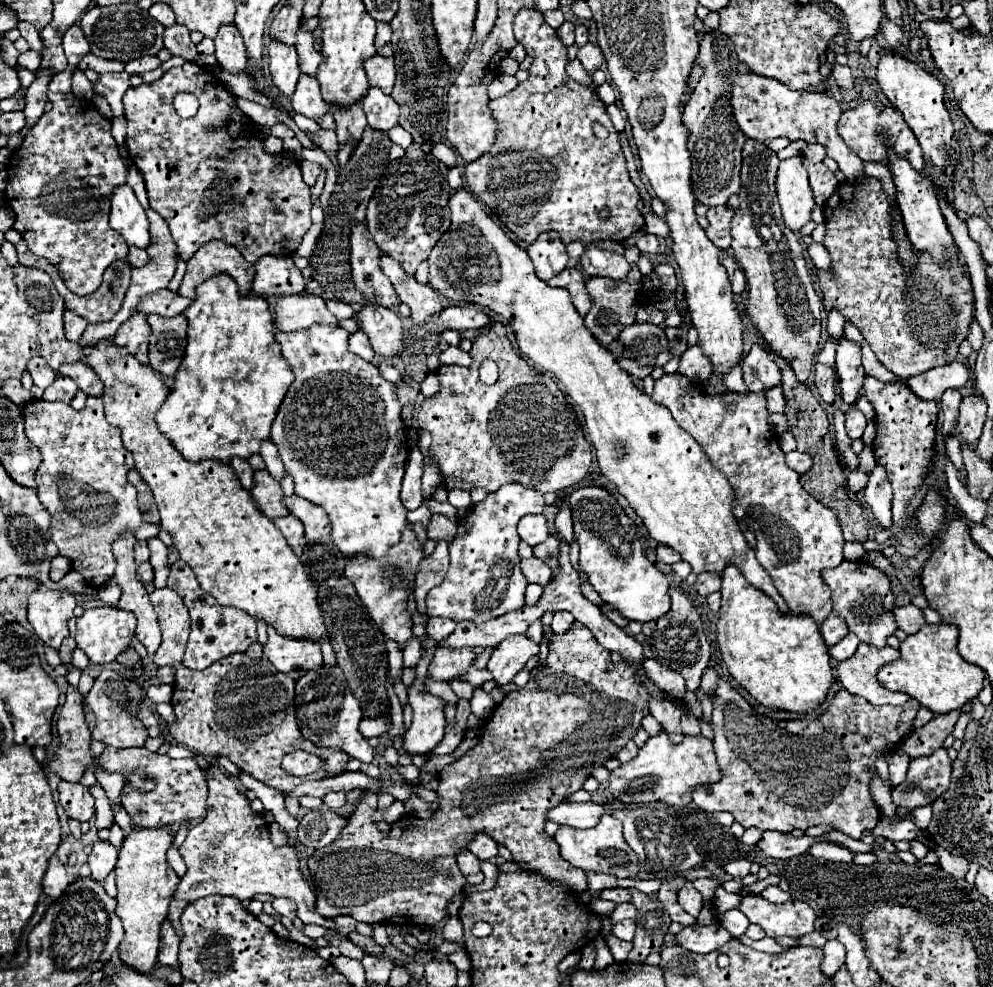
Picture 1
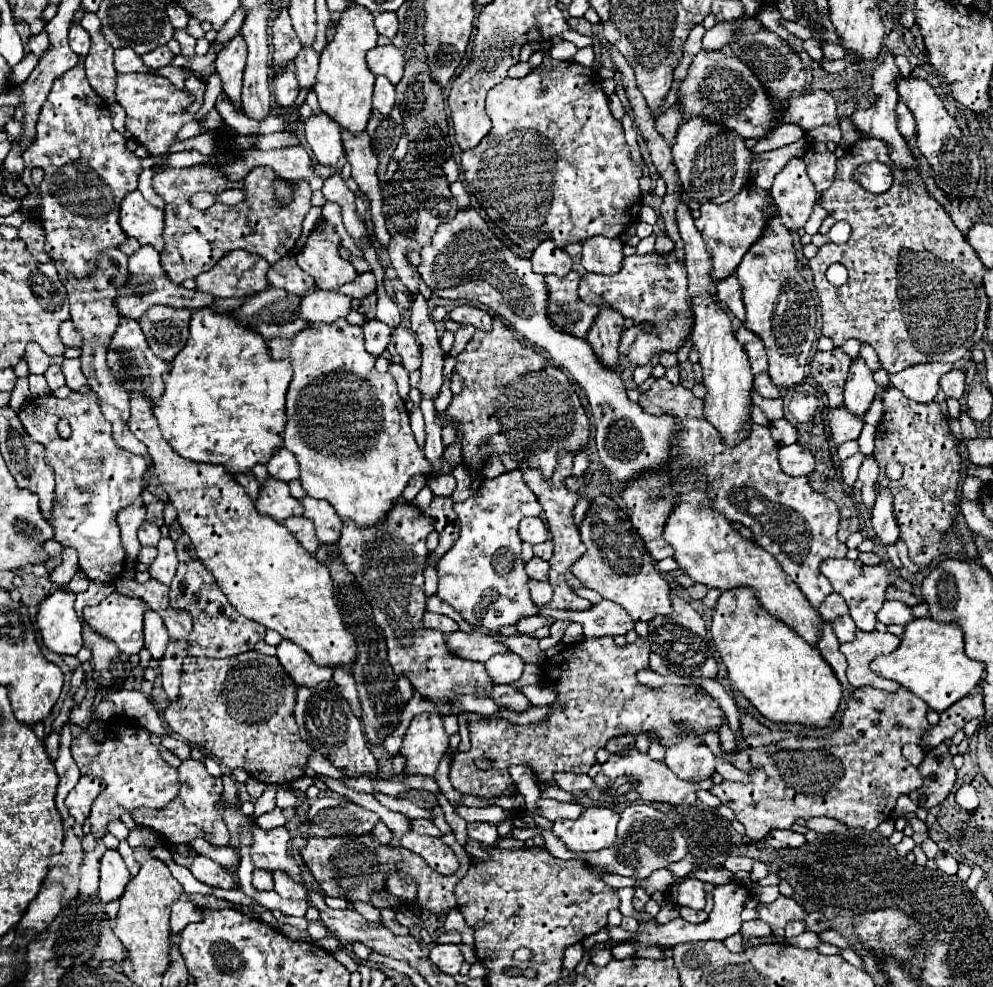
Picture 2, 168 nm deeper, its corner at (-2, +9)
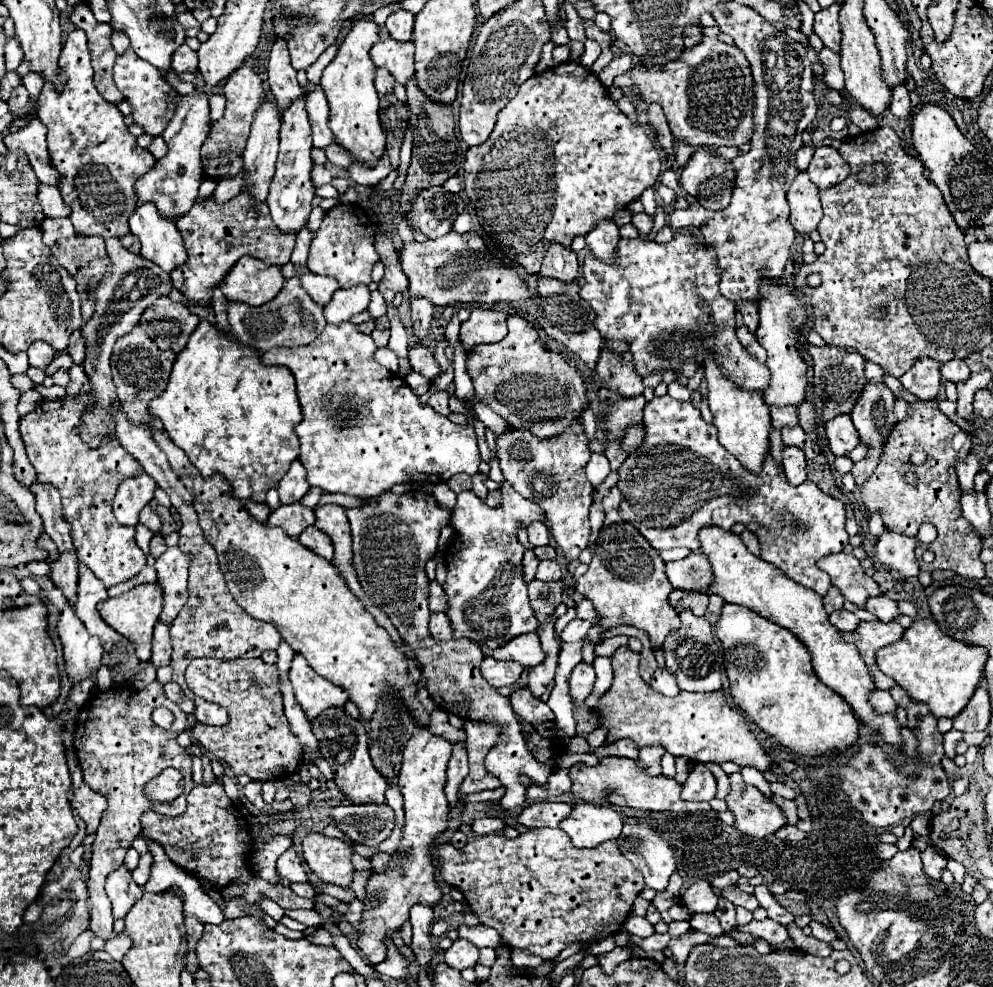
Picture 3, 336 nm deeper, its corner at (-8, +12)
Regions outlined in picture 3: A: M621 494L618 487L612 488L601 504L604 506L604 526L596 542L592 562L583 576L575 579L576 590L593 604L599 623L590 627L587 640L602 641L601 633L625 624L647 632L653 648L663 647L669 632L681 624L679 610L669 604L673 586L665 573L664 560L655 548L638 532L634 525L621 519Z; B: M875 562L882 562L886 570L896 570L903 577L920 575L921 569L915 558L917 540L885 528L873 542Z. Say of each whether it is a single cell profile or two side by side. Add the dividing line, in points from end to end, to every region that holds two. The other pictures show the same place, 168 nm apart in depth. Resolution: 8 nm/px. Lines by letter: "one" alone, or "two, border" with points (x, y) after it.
A: one
B: one

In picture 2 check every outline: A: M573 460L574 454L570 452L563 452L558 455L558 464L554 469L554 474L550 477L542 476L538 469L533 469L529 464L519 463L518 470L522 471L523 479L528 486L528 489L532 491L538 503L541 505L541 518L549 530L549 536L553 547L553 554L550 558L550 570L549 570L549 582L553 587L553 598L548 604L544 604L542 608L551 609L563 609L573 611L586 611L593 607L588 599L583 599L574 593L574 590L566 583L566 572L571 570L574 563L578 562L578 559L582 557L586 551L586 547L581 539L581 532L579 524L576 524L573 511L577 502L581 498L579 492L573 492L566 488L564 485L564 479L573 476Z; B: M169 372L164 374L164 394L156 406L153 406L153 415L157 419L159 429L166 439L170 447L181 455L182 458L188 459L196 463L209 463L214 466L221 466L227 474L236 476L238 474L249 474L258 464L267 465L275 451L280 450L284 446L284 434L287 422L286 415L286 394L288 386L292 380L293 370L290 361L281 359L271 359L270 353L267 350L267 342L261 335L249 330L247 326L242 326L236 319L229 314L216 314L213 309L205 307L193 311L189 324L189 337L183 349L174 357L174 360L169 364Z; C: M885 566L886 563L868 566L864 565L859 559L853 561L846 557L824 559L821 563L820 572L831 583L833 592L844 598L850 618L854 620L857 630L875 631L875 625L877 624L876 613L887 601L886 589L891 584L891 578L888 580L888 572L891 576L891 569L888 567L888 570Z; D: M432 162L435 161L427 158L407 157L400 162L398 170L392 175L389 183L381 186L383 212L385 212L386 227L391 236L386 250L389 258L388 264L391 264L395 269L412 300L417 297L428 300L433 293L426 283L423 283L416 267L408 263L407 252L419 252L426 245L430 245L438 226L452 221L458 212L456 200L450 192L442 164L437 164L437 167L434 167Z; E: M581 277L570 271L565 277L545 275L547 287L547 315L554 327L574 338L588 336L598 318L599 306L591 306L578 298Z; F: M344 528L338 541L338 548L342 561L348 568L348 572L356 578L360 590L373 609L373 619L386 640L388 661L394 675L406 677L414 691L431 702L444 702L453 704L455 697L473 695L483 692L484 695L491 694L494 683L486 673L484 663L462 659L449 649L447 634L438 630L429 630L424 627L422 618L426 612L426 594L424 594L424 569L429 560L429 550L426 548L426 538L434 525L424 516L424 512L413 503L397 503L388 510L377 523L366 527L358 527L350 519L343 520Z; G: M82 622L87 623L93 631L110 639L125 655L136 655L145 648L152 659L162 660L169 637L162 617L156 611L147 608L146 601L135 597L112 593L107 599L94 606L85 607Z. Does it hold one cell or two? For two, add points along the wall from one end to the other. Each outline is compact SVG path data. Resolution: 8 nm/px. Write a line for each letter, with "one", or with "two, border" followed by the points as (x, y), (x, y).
A: one
B: one
C: one
D: one
E: one
F: one
G: two, border (147, 608), (143, 614), (142, 625), (145, 647)

